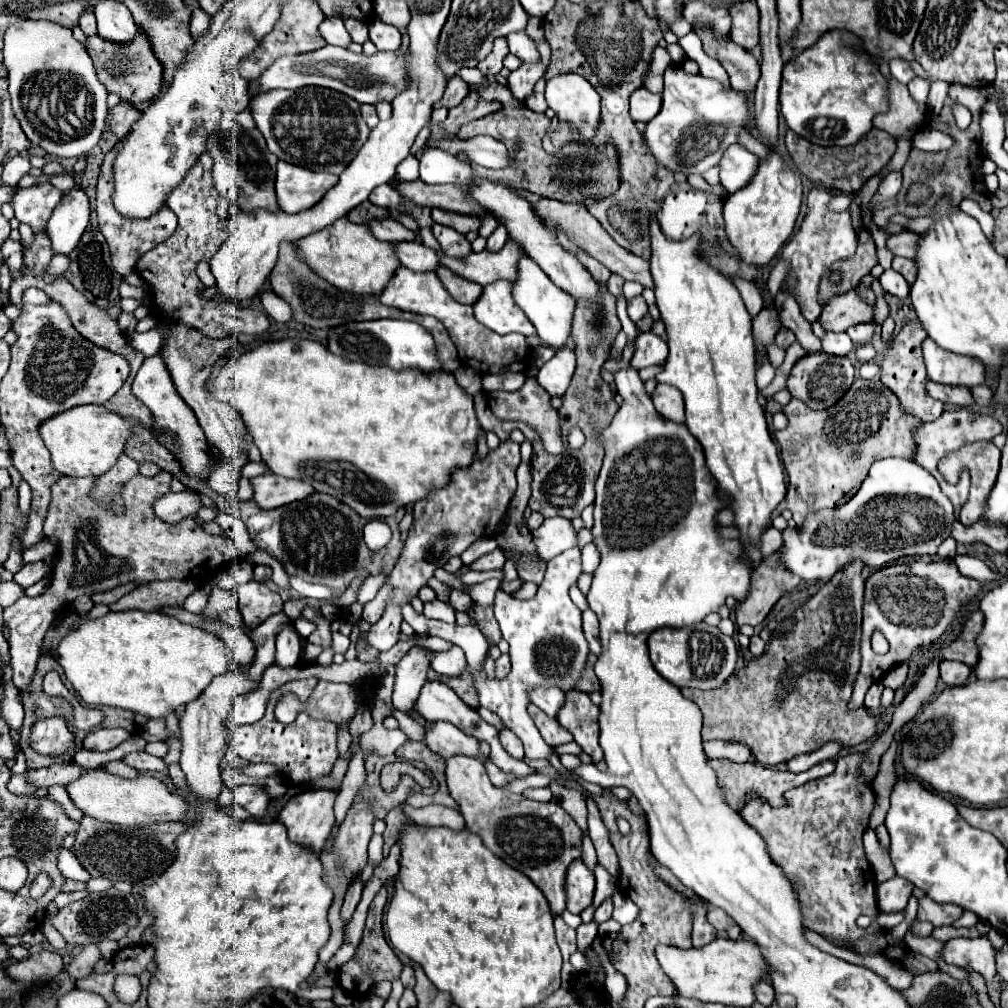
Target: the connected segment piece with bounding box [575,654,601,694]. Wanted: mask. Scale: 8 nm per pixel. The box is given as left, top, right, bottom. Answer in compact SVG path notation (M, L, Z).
M589 654L589 656L587 656L585 670L583 670L581 678L579 678L579 680L577 680L577 684L575 684L575 688L577 688L577 690L591 694L591 692L597 692L597 690L601 688L599 678L597 678L597 676L595 676L595 672L593 672L593 664L595 664L595 660L597 660L597 656L595 656L595 654Z

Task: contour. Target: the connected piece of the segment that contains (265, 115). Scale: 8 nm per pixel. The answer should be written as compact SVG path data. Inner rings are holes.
M305 86L293 92L267 92L251 100L251 114L269 150L279 160L315 172L339 176L369 138L369 126L359 114L359 102L327 88Z

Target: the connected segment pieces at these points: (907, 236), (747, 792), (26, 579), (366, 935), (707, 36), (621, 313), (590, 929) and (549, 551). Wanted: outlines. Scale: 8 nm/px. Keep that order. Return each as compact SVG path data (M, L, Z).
M903 230L899 234L893 234L887 238L887 250L893 256L903 256L903 258L913 258L915 256L915 232Z
M709 760L709 764L713 766L713 770L717 772L719 776L719 784L723 784L723 790L727 792L727 802L735 808L735 810L741 810L749 798L757 796L757 798L763 798L765 802L769 802L771 806L779 808L786 804L783 798L783 792L787 788L795 788L795 786L801 786L809 780L815 780L815 778L823 778L823 776L829 776L835 772L835 762L833 760L825 760L825 762L819 762L817 766L813 766L811 770L807 772L801 772L801 774L791 774L791 772L781 772L781 770L773 770L773 768L767 768L767 766L761 766L759 762L745 762L745 764L735 764L731 760Z
M33 562L33 564L25 564L17 574L15 574L15 582L21 584L23 588L35 584L37 580L41 580L45 574L49 572L49 566L45 562Z
M383 886L377 896L373 898L371 906L369 906L369 914L367 914L367 924L365 924L365 930L363 930L363 938L361 938L361 944L355 952L355 958L351 958L345 966L339 968L337 976L339 976L339 986L347 992L359 992L359 994L367 994L375 982L381 982L381 980L393 980L393 978L399 978L401 974L401 960L395 956L395 952L391 950L391 946L387 944L385 936L383 936L383 928L381 928L381 920L383 920L383 908L387 904L387 898L389 898L389 892L387 892L387 886Z
M697 28L695 32L703 40L705 54L717 58L723 64L723 68L729 72L731 86L739 94L749 98L759 80L759 62L747 50L739 48L737 44L731 44L729 38L723 44L715 44L715 40L711 40L711 32L699 32Z
M625 298L617 300L617 316L619 316L621 324L623 324L623 332L627 334L629 342L635 340L637 338L637 326L635 326L635 322L631 322L631 318L629 318L629 314L625 310Z
M591 920L589 924L581 924L579 928L577 928L577 940L579 940L579 950L583 952L587 946L591 946L591 942L595 940L595 936L597 936L597 930L599 930L599 924L595 922L595 920Z
M547 518L537 530L533 530L533 540L537 556L541 560L551 560L569 548L575 546L575 530L567 518Z

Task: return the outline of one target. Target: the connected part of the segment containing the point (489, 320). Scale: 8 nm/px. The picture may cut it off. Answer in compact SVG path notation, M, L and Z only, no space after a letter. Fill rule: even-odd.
M497 280L483 286L481 298L473 304L475 318L495 330L497 334L517 332L523 336L533 336L535 326L523 316L521 308L511 300L511 282Z

